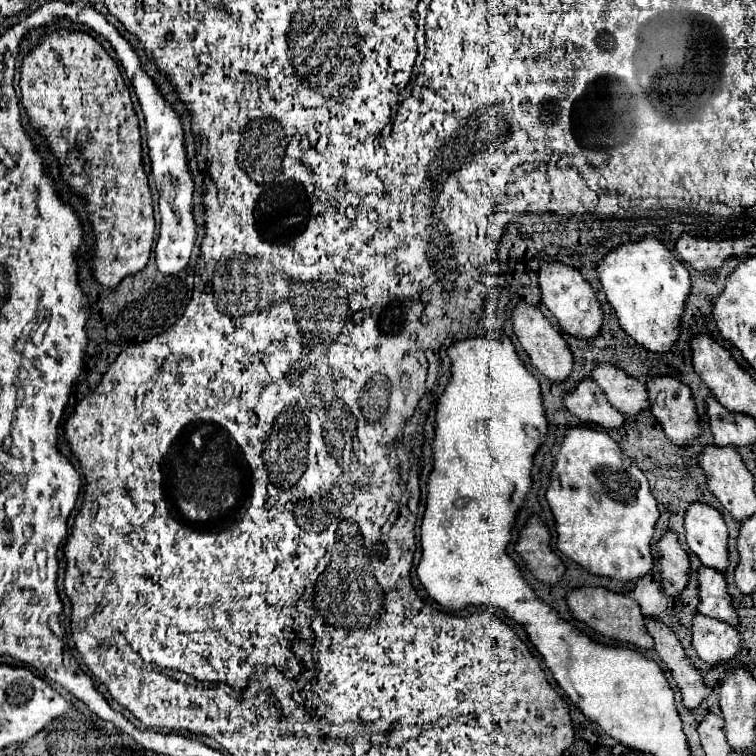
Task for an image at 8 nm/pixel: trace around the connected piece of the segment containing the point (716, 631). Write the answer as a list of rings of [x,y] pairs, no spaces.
[[[696,613],[690,625],[692,647],[698,657],[710,665],[730,661],[740,649],[738,631],[720,619]]]

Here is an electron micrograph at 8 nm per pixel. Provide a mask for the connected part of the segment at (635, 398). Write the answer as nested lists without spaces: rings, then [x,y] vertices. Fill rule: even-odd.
[[[598,363],[592,373],[592,379],[606,393],[612,407],[622,411],[626,417],[636,417],[642,411],[648,411],[644,383],[636,381],[634,377],[628,377],[622,369],[608,363]]]

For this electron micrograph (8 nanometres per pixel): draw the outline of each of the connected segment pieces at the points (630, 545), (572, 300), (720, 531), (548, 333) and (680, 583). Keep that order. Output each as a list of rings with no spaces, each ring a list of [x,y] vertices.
[[[570,427],[566,431],[550,475],[546,501],[556,521],[556,533],[558,533],[556,547],[566,557],[582,565],[586,571],[590,571],[592,575],[612,577],[622,581],[638,579],[650,573],[652,569],[650,539],[654,535],[654,523],[658,519],[656,499],[650,493],[650,485],[644,473],[632,463],[632,459],[624,455],[624,451],[610,435],[590,427]]]
[[[560,261],[542,263],[538,269],[538,287],[542,293],[542,303],[556,317],[556,321],[564,333],[590,339],[600,331],[602,319],[604,319],[600,303],[596,301],[592,287],[588,285],[588,281],[582,277],[582,273],[576,267],[564,265]]]
[[[700,501],[690,503],[684,517],[684,529],[688,549],[698,555],[702,565],[716,571],[728,567],[728,527],[714,507]]]
[[[518,303],[512,309],[512,325],[514,333],[522,345],[522,349],[528,353],[532,365],[550,381],[566,381],[572,373],[572,351],[568,349],[568,343],[562,339],[562,335],[554,329],[554,325],[542,315],[542,311],[528,303]]]
[[[666,531],[658,541],[658,565],[660,565],[660,585],[666,595],[676,597],[688,583],[688,555],[680,547],[676,533]]]

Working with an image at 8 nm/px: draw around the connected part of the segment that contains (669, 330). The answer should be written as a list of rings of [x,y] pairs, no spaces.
[[[654,237],[622,243],[598,259],[594,273],[604,287],[606,301],[616,311],[620,327],[650,351],[670,351],[678,339],[678,321],[690,293],[690,275],[682,261]]]

